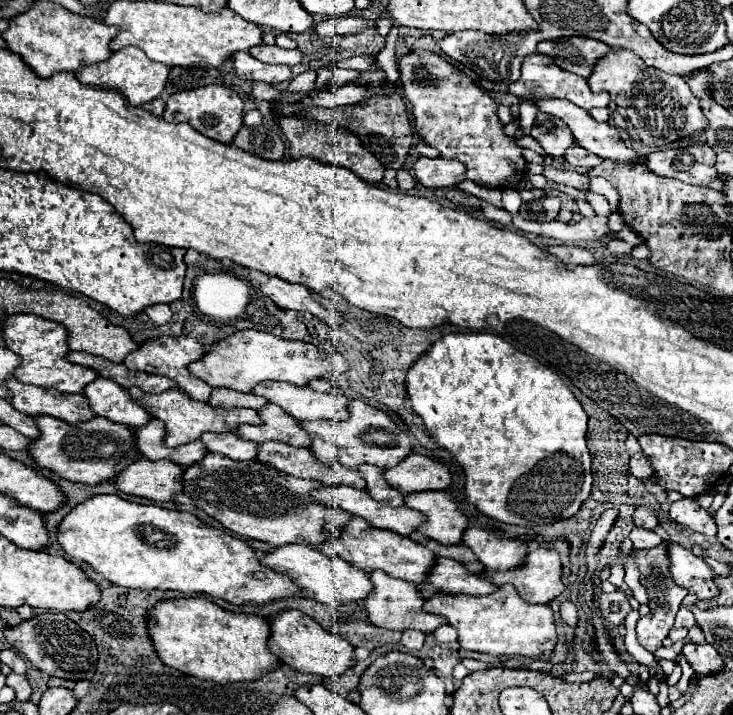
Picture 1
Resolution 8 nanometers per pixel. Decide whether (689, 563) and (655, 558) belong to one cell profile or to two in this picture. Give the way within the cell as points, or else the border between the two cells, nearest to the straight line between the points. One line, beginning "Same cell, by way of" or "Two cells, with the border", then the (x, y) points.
Two cells, with the border (669, 542), (666, 555), (669, 561), (668, 571), (671, 573), (671, 580), (674, 580), (675, 584), (678, 584), (681, 588), (688, 590), (688, 594)

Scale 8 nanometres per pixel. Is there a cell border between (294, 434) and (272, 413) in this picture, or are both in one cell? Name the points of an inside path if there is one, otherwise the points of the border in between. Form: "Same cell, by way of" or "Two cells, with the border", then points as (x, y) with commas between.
Same cell, by way of (281, 426)

